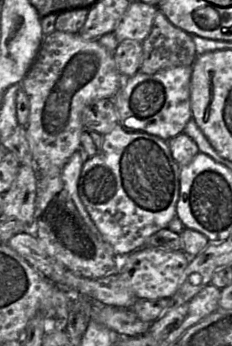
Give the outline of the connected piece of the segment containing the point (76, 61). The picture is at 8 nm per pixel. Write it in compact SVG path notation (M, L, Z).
M57 30L44 35L37 56L21 82L29 100L27 139L38 175L42 169L49 169L52 165L63 168L72 154L82 148L81 133L85 128L82 122L83 109L93 100L113 99L124 79L117 69L112 52L105 49L98 40L84 39L77 33Z

